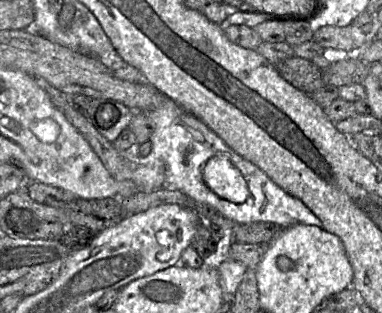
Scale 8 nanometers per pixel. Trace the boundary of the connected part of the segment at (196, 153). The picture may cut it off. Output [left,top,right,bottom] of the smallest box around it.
[119,97,322,229]

